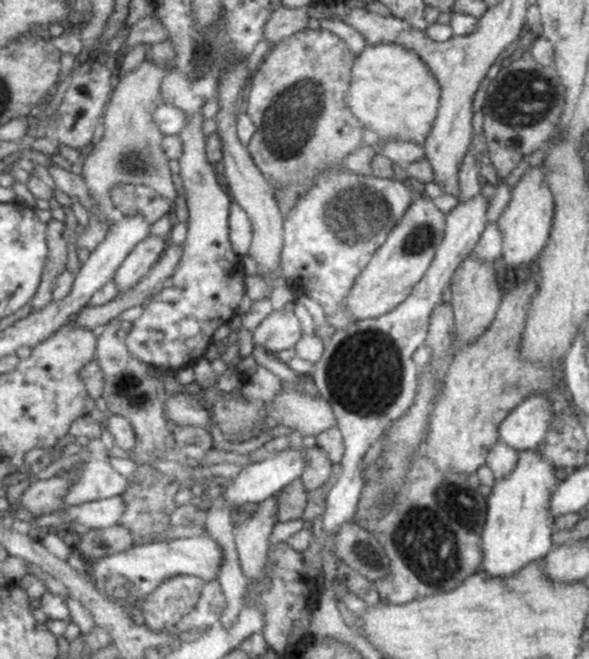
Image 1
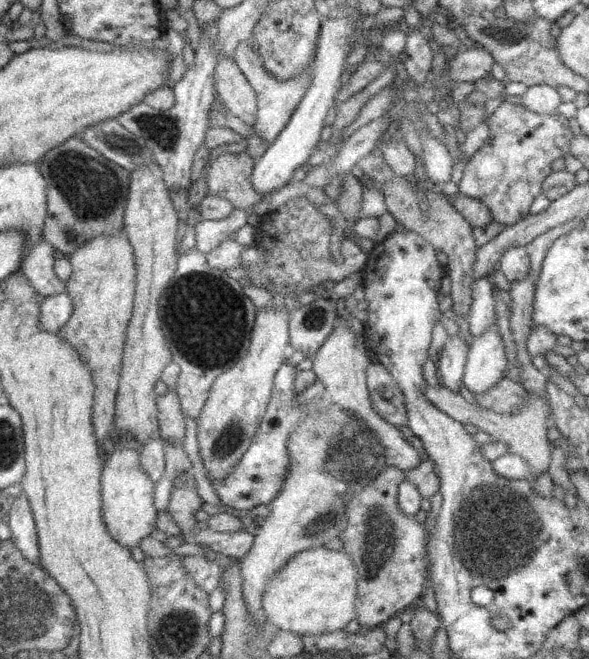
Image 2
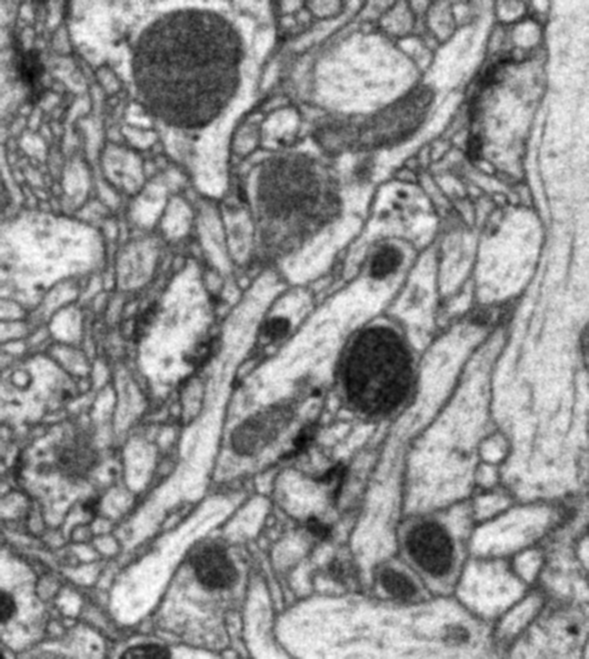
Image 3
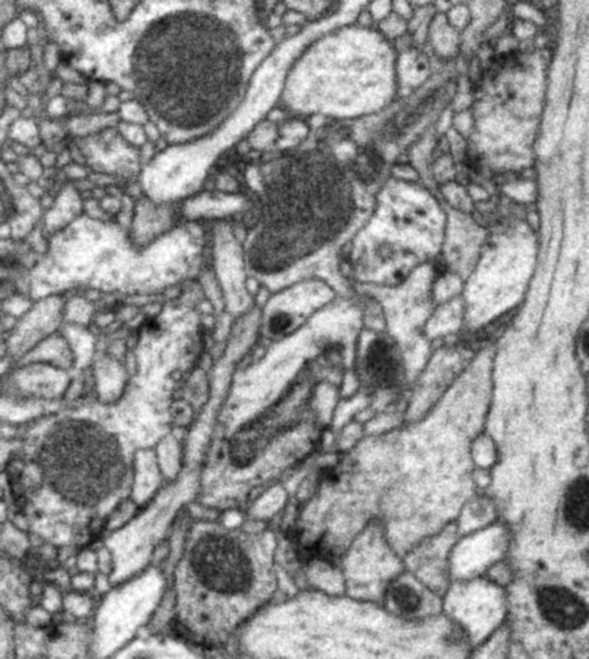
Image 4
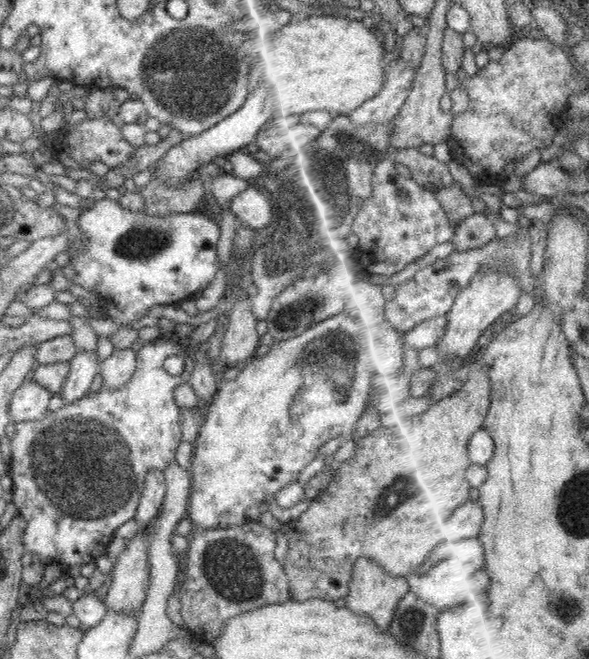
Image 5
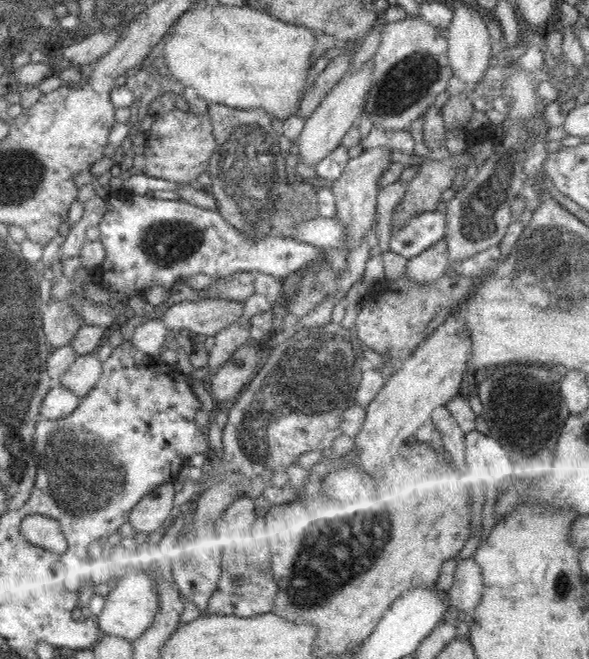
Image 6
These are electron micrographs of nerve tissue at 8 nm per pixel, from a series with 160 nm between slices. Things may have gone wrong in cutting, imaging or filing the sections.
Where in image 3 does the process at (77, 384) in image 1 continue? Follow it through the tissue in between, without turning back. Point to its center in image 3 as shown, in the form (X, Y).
(49, 387)

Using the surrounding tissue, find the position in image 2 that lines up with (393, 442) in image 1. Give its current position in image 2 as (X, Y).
(160, 265)

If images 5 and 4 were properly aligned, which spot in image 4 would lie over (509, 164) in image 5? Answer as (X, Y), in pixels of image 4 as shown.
(511, 168)

